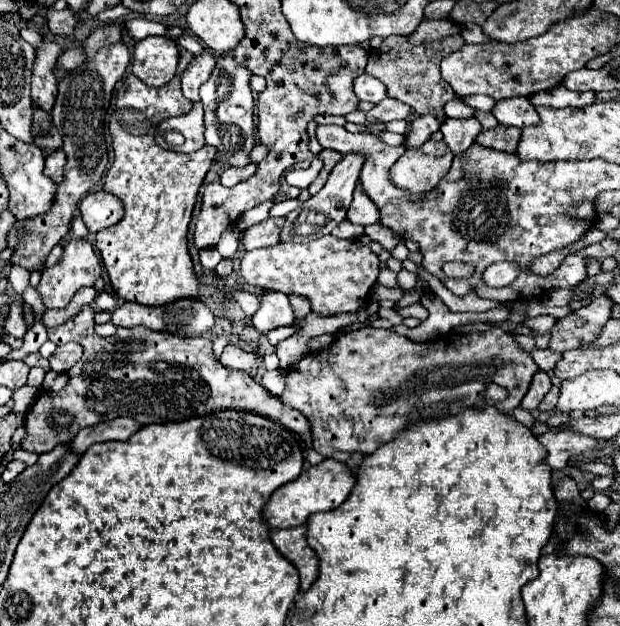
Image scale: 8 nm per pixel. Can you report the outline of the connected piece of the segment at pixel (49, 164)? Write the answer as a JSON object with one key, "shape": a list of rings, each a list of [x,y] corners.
{"shape":[[[56,150],[52,152],[48,158],[46,158],[46,166],[44,166],[44,172],[48,178],[62,178],[62,168],[66,164],[66,156],[64,156],[64,150]]]}

